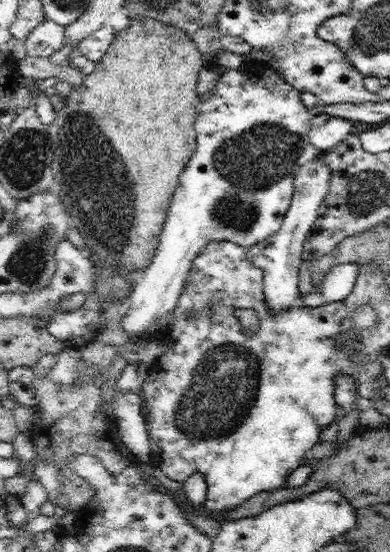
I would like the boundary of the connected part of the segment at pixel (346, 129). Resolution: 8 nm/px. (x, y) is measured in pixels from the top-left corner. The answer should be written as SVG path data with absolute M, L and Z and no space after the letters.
M318 114L310 121L308 131L310 143L319 151L338 145L352 131L353 120Z

